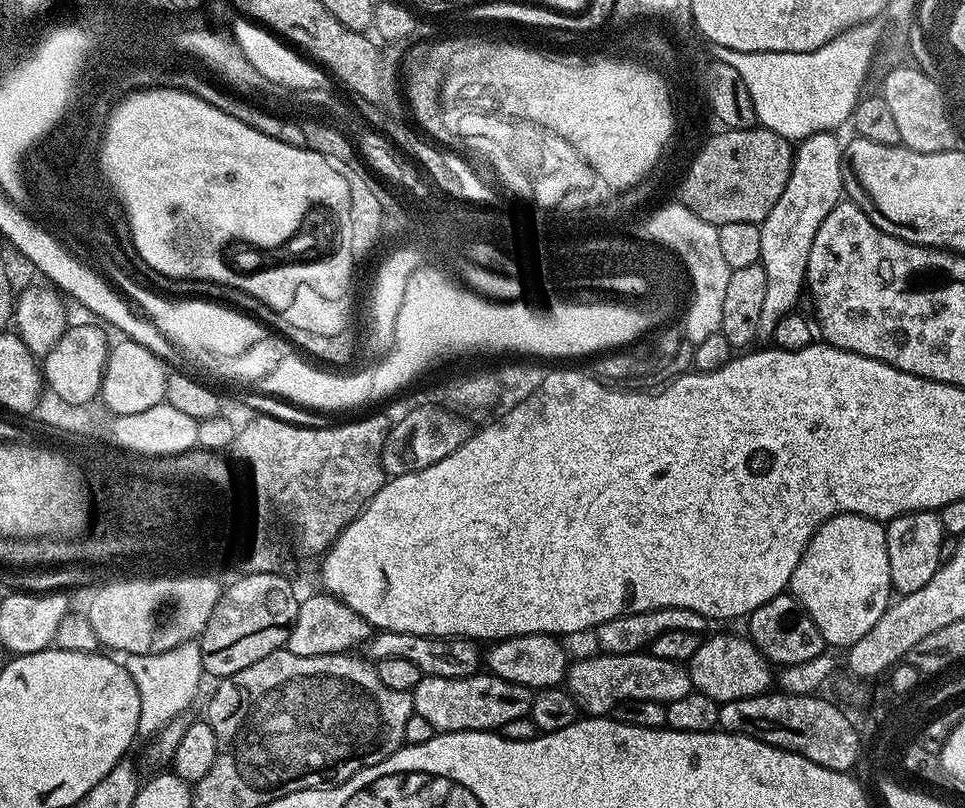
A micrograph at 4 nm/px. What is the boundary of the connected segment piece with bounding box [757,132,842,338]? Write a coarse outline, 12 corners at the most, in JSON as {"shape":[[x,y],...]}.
{"shape":[[799,141],[760,225],[757,333],[797,307],[818,226],[842,200],[842,144]]}

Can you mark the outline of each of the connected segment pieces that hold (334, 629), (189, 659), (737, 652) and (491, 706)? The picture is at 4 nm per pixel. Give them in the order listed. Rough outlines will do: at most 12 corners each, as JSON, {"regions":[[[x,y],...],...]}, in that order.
{"regions":[[[338,595],[300,600],[287,651],[348,654],[374,628]],[[183,644],[132,656],[141,734],[159,733],[204,679],[201,650]],[[740,636],[701,639],[693,689],[719,705],[765,695],[769,661]],[[421,675],[415,715],[442,732],[490,732],[532,711],[500,676]]]}

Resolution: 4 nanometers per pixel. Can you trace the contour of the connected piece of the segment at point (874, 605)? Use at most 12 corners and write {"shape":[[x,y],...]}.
{"shape":[[842,512],[790,595],[825,645],[851,648],[894,596],[885,525]]}

